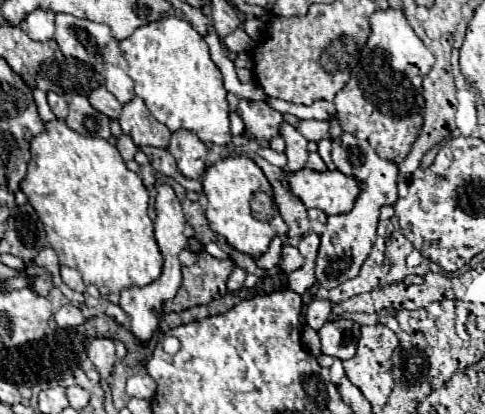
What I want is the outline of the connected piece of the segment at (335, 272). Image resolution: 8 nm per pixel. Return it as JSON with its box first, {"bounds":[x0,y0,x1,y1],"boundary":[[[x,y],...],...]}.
{"bounds":[316,132,398,290],"boundary":[[[342,132],[332,140],[332,160],[342,174],[354,176],[360,180],[360,196],[356,198],[354,208],[344,216],[328,216],[326,230],[320,236],[320,250],[316,258],[316,282],[322,290],[332,290],[342,282],[358,276],[360,266],[368,258],[372,244],[376,240],[376,226],[380,208],[386,204],[394,204],[398,166],[390,160],[384,160],[376,154],[376,150],[366,142],[358,140],[354,134]]]}

